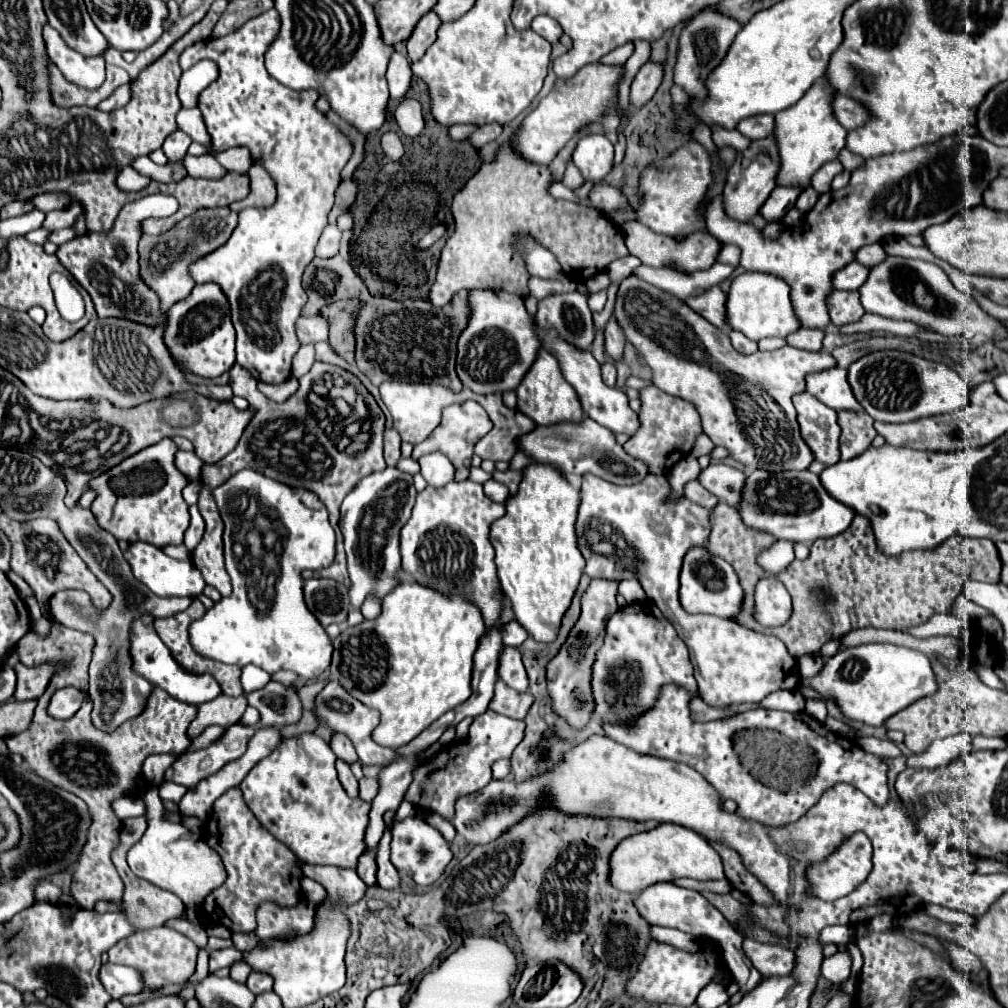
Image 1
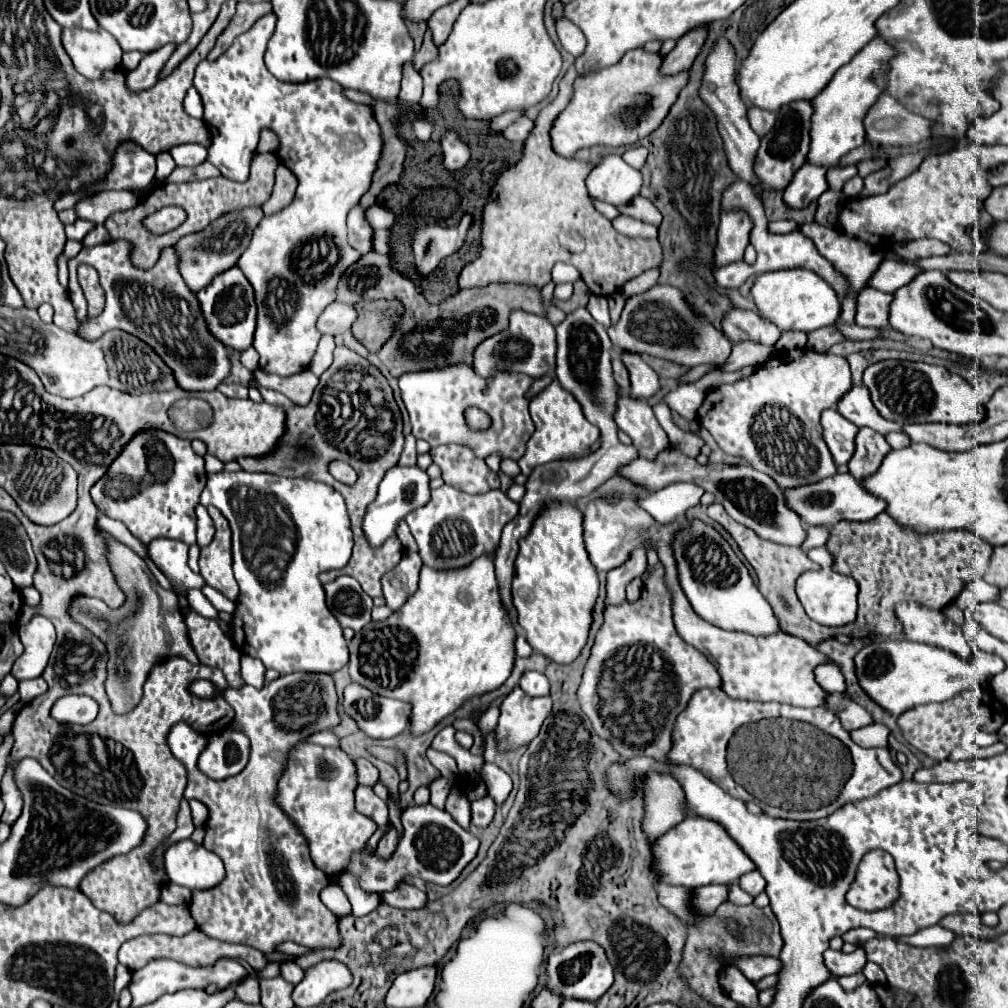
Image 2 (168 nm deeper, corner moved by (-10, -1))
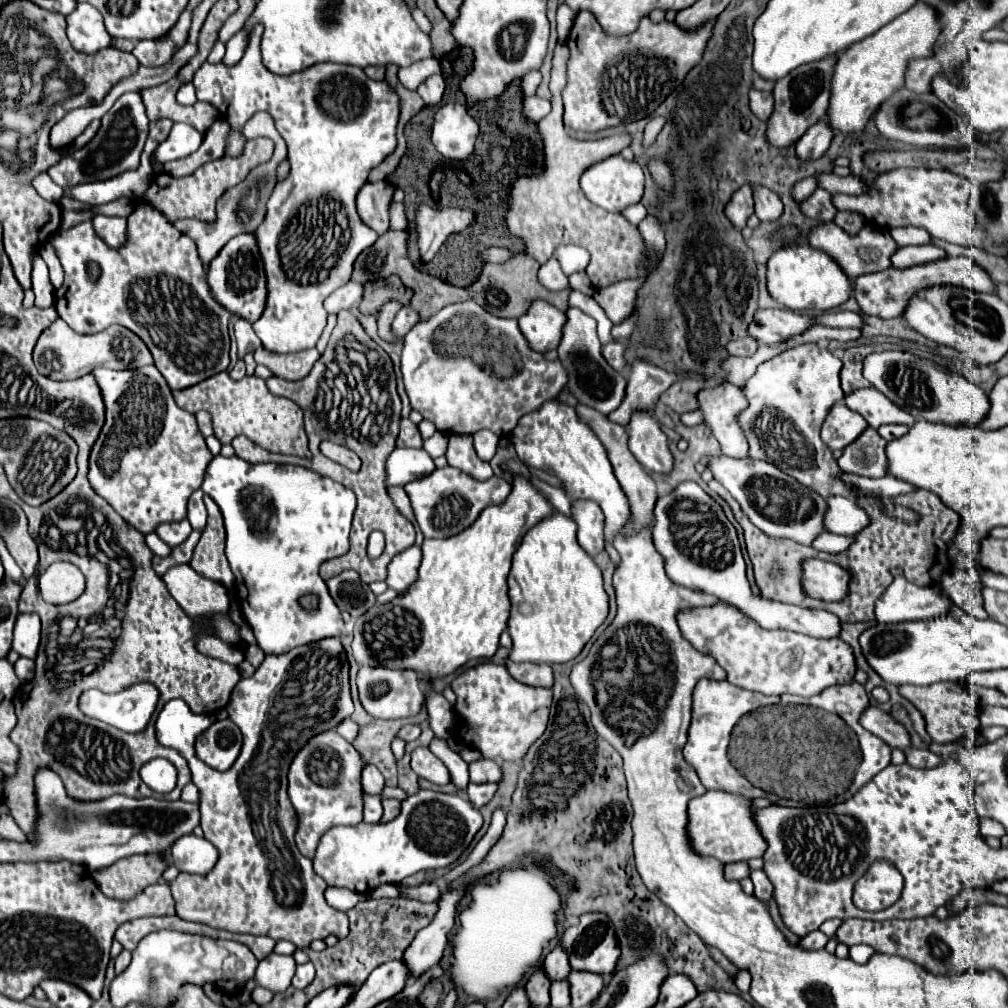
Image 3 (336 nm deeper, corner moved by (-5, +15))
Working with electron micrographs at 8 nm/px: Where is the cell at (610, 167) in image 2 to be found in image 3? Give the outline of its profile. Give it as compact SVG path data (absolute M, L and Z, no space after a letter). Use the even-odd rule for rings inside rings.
M620 154L608 156L606 160L600 160L592 164L580 178L580 186L588 200L592 200L596 206L610 210L610 212L620 212L628 204L636 204L642 198L644 192L644 172L638 162L626 160Z

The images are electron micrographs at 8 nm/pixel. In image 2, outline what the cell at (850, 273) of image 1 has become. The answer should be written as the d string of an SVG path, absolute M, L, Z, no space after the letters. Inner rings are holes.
M885 260L875 276L871 278L869 286L881 290L881 292L895 292L903 288L903 284L909 284L923 268L915 268L915 264L903 264L899 260Z

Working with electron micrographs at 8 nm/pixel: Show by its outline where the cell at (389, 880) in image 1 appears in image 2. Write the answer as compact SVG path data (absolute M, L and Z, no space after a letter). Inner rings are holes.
M401 884L397 890L381 894L381 900L399 910L419 910L427 904L427 894L409 884Z

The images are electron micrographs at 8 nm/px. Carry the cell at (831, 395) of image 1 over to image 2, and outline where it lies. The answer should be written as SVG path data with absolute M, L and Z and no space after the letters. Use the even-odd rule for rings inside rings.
M853 386L843 398L841 402L837 404L837 410L853 424L857 426L867 426L875 432L881 432L881 434L889 434L889 432L901 432L903 426L897 424L897 422L889 422L885 420L877 408L873 406L871 402L871 396L867 392L865 386Z

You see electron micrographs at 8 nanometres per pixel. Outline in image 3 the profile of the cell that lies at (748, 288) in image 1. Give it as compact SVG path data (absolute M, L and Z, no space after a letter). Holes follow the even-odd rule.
M796 244L798 248L776 250L766 264L766 288L770 296L788 310L814 310L826 312L844 304L850 296L850 278L842 268L824 252L814 250L808 244Z

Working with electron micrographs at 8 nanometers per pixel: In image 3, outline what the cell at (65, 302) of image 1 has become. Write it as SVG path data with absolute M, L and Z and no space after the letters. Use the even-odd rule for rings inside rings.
M136 204L134 212L128 216L126 244L118 250L106 246L96 236L92 222L82 222L70 230L60 228L48 242L54 244L64 270L64 282L54 294L56 312L74 332L96 334L110 324L126 326L146 342L154 356L156 368L172 390L188 388L228 368L230 312L212 300L194 242L170 226L158 210L148 204ZM90 260L98 262L102 268L102 276L96 282L92 282L86 274L86 262ZM140 280L158 280L160 284L162 280L166 282L166 294L162 292L164 300L158 304L158 310L164 310L164 318L158 320L168 320L168 324L144 326L136 320L132 288Z

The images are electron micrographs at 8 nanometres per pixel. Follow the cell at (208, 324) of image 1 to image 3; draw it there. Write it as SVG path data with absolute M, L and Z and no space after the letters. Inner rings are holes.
M254 234L236 236L222 248L208 266L208 286L214 300L242 320L252 324L262 316L266 304L266 276L262 272L262 260L258 246L254 244Z

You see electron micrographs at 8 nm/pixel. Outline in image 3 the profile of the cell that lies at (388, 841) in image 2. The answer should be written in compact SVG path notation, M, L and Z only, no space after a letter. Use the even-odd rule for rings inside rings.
M382 800L382 806L384 806L384 814L382 814L382 820L380 822L390 822L398 816L400 812L400 802L398 800Z

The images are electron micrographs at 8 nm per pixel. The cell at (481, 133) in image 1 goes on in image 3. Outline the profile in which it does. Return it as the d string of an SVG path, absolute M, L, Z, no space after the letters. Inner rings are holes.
M530 96L524 100L524 106L522 106L522 114L532 120L532 122L538 122L542 116L546 116L550 112L550 100L542 100L538 96Z

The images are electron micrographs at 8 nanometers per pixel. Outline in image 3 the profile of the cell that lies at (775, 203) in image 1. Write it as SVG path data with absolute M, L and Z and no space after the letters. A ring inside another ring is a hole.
M822 120L806 130L806 134L796 142L796 156L798 160L818 160L826 154L832 140L830 128L822 124Z

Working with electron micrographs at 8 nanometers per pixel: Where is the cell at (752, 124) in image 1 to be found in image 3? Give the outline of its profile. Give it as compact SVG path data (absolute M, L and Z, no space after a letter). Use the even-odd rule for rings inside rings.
M750 90L750 110L758 120L768 120L774 100L770 92L760 92L760 90Z

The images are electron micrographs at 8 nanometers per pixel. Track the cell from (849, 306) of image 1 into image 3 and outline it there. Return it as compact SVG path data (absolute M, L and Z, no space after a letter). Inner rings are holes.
M946 256L942 260L928 262L928 264L914 266L914 268L904 268L904 270L886 268L882 272L862 274L856 278L854 298L860 304L860 310L868 316L896 318L896 316L902 316L902 308L906 308L906 300L910 296L914 296L914 292L920 292L922 288L926 288L930 284L954 284L954 286L964 286L964 288L976 290L976 292L988 292L988 294L996 292L996 284L992 282L990 274L982 266L978 266L974 260L970 260L966 256L956 256L956 258Z

